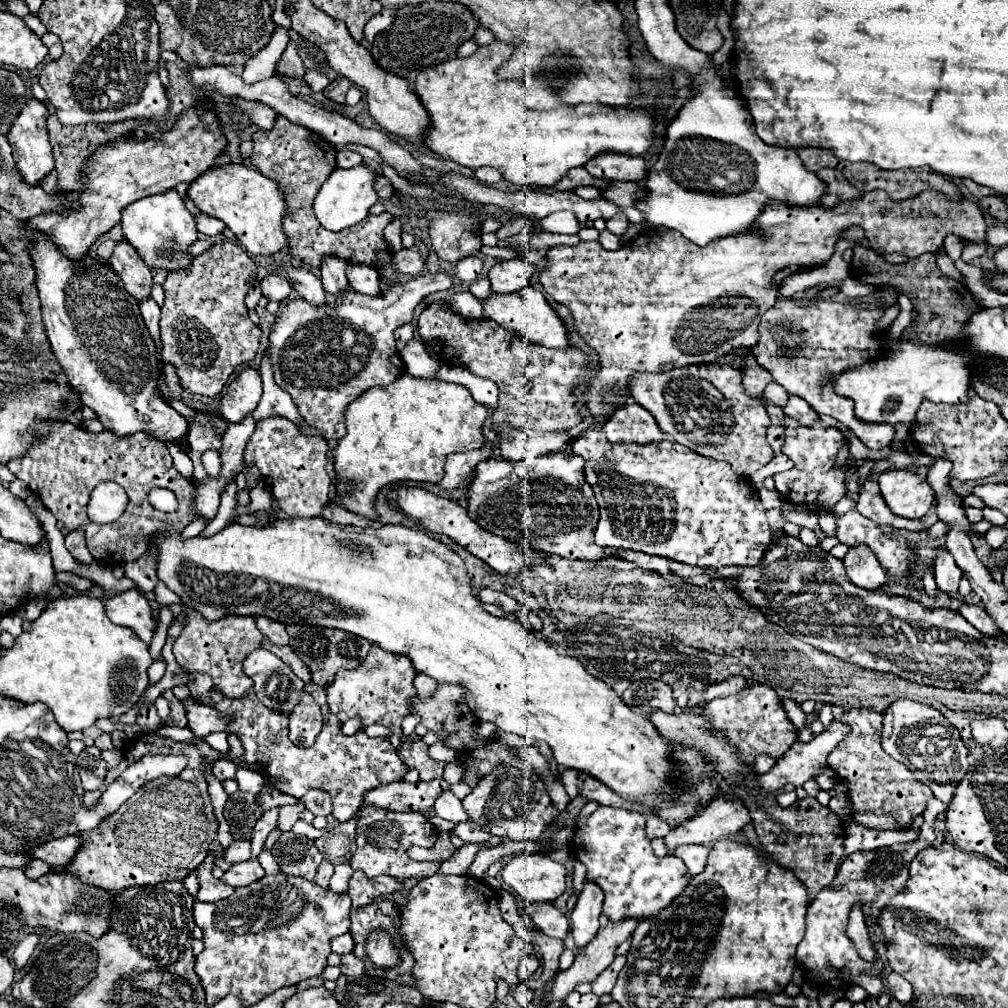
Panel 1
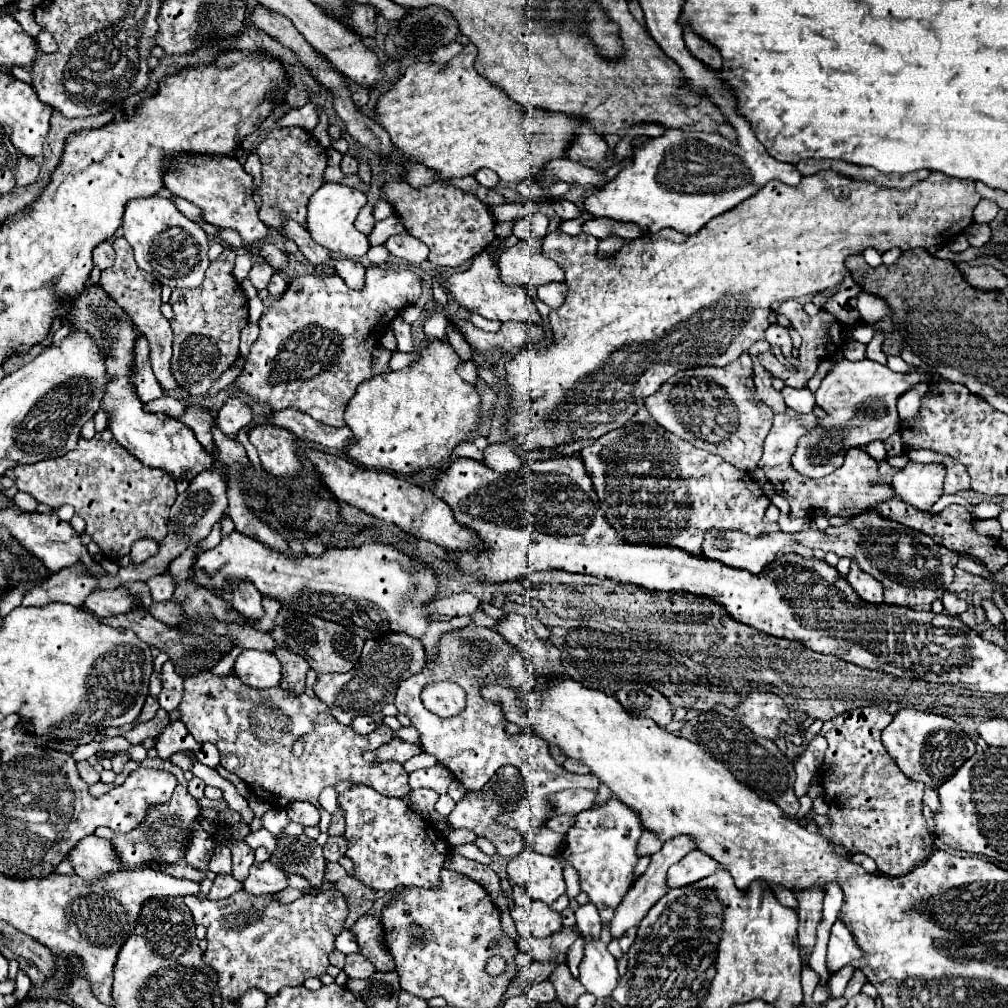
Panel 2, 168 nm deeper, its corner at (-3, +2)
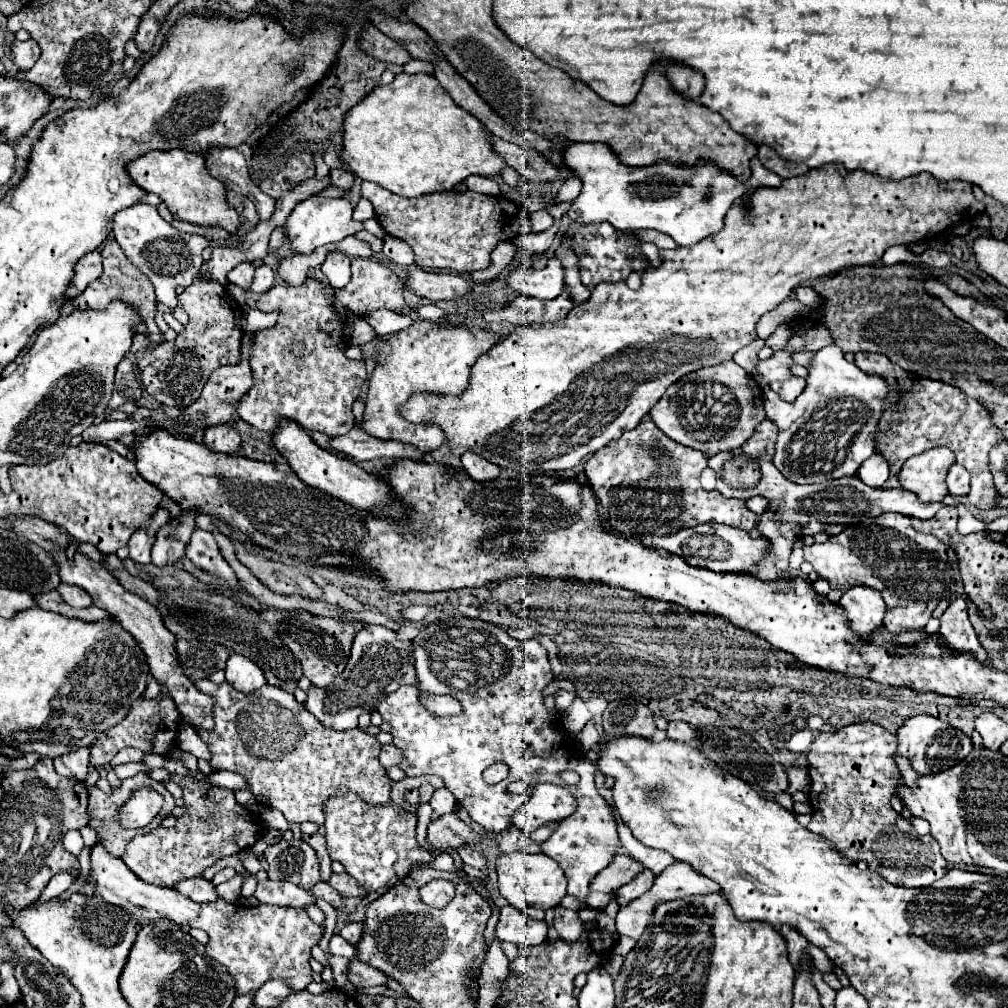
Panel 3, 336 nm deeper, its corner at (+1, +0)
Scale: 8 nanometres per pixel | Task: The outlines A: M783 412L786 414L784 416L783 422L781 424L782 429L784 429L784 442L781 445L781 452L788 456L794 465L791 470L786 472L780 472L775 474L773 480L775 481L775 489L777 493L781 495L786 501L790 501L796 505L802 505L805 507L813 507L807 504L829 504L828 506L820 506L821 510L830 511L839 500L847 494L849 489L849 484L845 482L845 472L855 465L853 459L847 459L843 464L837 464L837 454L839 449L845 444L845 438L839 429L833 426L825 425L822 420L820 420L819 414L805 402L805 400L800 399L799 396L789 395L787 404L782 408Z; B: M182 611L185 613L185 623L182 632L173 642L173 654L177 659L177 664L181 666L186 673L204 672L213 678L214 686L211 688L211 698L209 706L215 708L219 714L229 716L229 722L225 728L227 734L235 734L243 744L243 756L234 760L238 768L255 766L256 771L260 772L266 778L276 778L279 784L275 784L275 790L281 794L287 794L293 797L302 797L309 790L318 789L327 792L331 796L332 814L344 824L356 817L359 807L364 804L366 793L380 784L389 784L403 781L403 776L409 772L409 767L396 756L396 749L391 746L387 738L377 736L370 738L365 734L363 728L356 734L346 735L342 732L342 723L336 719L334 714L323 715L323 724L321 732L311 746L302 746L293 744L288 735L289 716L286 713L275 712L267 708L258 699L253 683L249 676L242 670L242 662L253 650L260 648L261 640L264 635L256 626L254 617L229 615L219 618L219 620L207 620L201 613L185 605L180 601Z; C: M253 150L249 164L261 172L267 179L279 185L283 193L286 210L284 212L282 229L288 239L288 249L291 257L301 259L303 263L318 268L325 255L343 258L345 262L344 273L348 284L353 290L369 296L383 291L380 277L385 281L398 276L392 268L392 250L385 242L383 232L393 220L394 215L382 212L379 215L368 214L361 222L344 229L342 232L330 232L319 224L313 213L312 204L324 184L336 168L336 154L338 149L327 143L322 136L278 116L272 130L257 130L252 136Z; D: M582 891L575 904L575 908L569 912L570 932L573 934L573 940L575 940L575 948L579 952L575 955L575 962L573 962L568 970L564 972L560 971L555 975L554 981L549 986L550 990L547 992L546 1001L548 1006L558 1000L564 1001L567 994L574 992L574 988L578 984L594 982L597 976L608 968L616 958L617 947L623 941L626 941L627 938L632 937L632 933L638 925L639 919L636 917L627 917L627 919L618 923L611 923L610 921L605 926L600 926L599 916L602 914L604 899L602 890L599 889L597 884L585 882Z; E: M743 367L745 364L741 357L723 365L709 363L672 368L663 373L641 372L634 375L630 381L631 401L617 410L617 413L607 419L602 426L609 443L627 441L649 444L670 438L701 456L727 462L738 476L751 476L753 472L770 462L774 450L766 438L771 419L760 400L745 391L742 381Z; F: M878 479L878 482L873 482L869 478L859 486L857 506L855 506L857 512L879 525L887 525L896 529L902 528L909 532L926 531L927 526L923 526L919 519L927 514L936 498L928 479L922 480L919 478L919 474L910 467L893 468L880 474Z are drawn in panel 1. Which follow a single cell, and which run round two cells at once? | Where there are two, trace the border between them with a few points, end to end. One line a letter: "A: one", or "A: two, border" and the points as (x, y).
A: two, border (786, 416), (793, 417), (803, 424), (812, 424), (819, 419)
B: two, border (214, 686), (217, 686), (228, 696), (241, 696), (249, 688), (252, 689)
C: two, border (345, 263), (370, 264), (377, 270), (380, 276)
D: two, border (600, 926), (594, 937), (579, 951)
E: two, border (630, 401), (644, 407), (652, 416), (656, 425), (669, 437)
F: two, border (878, 482), (877, 485), (884, 502), (895, 514), (901, 515), (904, 518), (918, 519)

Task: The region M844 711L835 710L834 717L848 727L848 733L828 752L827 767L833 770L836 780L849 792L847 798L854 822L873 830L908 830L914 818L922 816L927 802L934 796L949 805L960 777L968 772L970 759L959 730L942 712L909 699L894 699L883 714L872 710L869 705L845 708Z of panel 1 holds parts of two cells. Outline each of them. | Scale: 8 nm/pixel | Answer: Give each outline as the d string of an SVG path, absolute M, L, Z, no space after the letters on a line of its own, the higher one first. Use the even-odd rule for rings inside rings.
M894 699L883 715L880 737L883 751L911 770L916 780L929 786L935 798L949 805L960 777L970 767L968 748L959 730L939 710L909 699Z
M869 705L845 708L844 711L835 710L834 717L848 727L848 733L831 752L828 752L827 767L833 770L836 780L844 784L849 792L847 798L850 802L849 809L855 817L853 821L873 830L908 830L914 818L922 816L921 813L924 812L927 802L934 798L931 788L916 780L911 770L883 751L880 743L883 714L872 710Z

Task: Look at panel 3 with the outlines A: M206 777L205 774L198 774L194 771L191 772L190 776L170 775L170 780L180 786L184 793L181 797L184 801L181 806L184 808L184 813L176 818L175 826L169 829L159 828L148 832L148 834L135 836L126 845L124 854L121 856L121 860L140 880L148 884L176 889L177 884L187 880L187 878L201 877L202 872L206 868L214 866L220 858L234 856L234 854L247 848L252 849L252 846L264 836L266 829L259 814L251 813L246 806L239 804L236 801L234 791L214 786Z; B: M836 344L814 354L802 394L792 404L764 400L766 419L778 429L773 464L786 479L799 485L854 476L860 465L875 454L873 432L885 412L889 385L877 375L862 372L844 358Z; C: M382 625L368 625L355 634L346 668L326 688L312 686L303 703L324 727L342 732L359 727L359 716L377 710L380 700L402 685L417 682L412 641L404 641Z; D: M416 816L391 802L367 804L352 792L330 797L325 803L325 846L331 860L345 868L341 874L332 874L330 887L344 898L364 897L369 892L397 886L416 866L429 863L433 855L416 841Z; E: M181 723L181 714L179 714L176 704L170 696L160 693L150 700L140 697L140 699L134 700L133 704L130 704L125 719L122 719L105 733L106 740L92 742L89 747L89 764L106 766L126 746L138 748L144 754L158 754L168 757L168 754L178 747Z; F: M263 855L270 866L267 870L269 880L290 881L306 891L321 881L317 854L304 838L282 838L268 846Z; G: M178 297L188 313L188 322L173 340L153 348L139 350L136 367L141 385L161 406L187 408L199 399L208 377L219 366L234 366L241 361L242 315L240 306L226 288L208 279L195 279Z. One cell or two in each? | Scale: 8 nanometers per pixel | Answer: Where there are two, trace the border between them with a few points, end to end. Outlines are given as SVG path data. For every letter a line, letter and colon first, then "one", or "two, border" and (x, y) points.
A: one
B: one
C: one
D: two, border (345, 872), (352, 876), (367, 892)
E: one
F: one
G: one

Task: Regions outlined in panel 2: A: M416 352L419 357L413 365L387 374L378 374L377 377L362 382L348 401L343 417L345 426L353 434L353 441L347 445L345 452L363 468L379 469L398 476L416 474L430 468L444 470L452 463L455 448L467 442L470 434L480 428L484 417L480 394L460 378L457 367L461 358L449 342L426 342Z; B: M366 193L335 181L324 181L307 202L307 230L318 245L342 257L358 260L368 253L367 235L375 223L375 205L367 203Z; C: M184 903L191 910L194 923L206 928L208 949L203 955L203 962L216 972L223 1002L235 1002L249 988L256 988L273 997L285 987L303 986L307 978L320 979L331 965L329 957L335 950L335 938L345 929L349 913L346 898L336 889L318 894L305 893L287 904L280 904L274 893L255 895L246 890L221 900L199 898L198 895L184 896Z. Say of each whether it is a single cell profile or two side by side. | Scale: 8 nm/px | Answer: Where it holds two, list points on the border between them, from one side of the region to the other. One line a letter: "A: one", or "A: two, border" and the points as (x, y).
A: one
B: two, border (367, 203), (359, 210), (354, 220), (354, 225), (366, 235)
C: one

